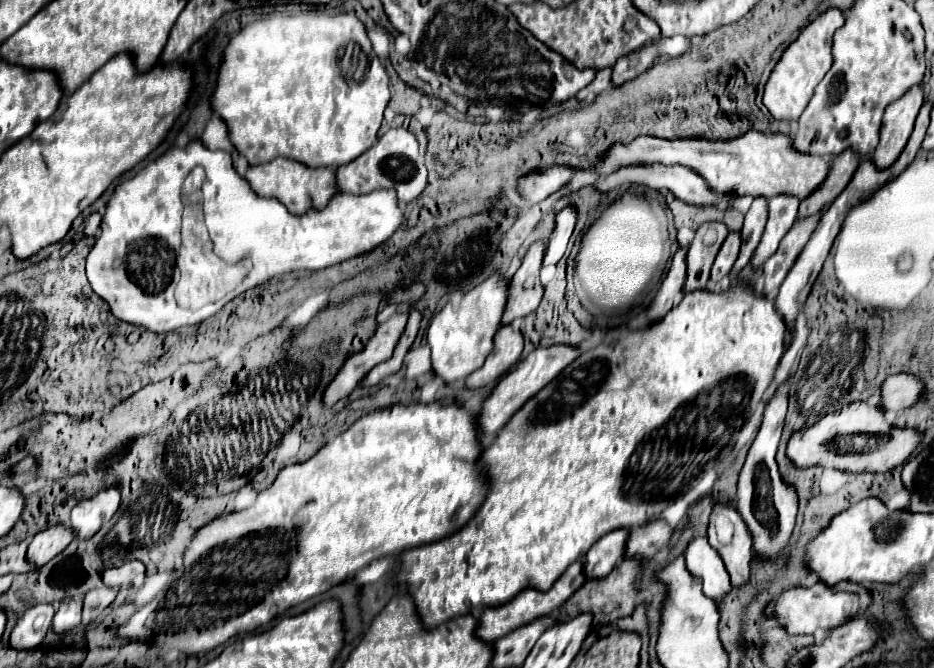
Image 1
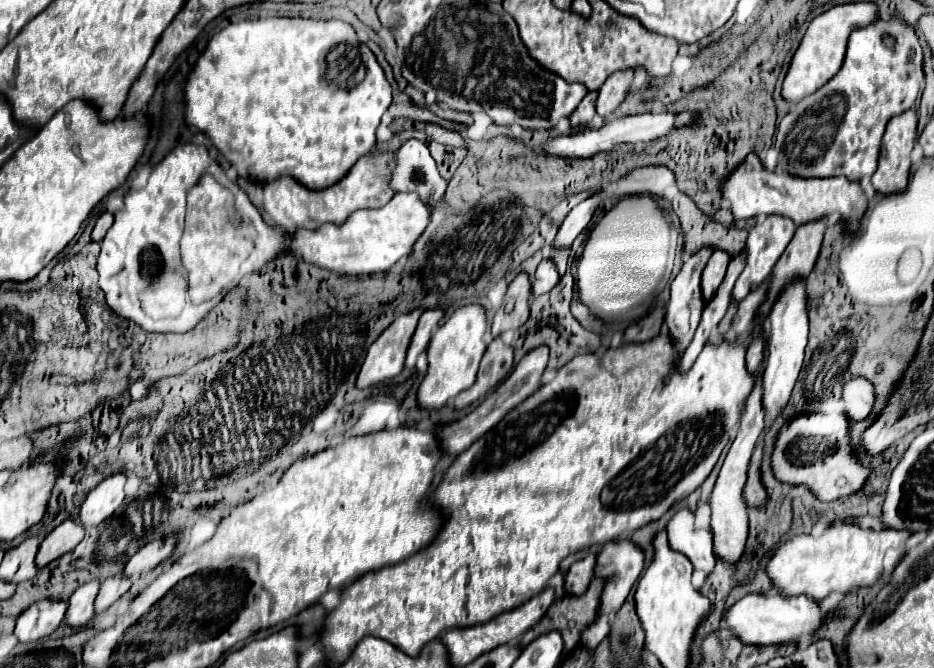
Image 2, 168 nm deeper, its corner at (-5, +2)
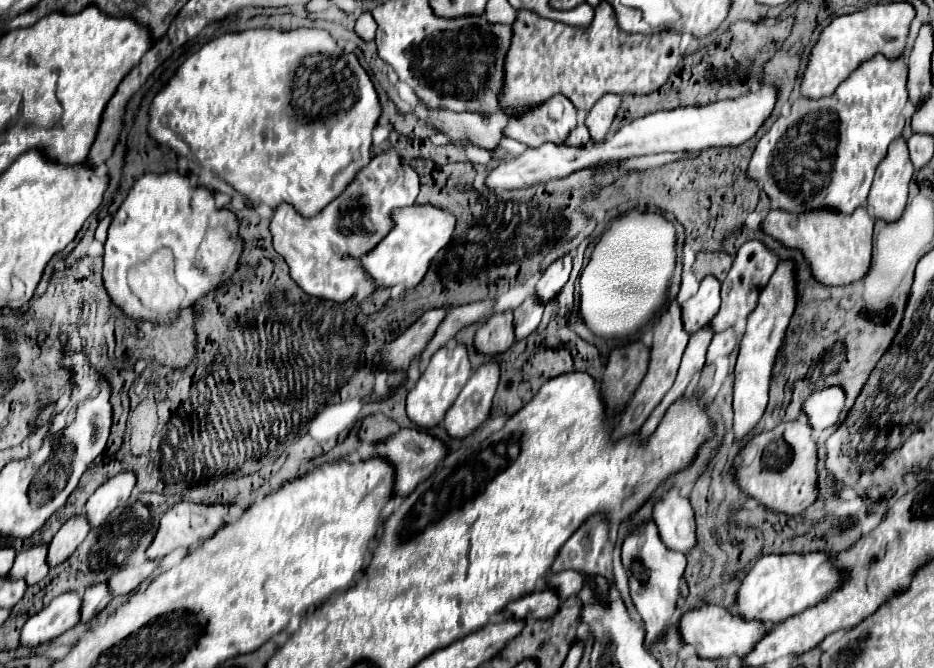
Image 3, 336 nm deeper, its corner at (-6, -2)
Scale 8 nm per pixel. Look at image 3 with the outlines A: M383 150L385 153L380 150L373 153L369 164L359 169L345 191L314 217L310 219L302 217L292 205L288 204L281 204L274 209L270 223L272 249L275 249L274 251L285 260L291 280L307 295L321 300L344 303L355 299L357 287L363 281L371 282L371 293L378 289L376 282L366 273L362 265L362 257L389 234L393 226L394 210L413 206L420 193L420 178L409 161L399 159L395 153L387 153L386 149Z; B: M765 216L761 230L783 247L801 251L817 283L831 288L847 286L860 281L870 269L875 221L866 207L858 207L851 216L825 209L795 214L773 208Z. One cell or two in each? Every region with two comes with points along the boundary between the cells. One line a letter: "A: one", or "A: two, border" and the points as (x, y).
A: one
B: one

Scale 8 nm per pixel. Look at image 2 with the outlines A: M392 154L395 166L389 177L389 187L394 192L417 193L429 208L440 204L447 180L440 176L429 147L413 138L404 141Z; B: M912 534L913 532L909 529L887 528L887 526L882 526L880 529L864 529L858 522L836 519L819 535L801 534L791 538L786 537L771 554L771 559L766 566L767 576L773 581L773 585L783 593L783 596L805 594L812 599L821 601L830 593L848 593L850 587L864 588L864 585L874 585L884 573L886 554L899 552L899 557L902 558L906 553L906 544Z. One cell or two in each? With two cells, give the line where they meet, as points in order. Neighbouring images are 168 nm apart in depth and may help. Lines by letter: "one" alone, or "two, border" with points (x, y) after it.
A: one
B: one

